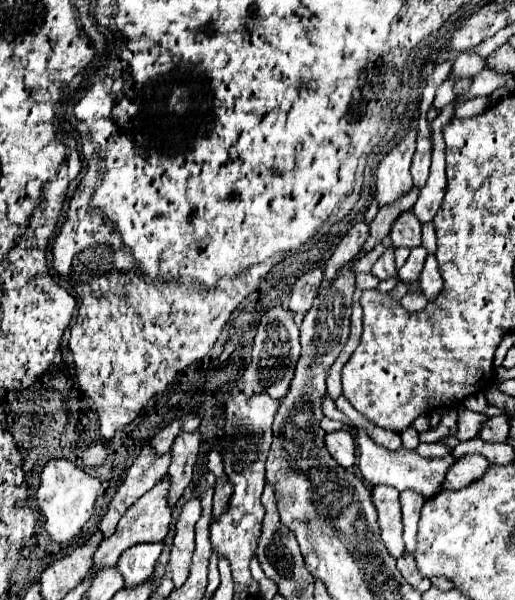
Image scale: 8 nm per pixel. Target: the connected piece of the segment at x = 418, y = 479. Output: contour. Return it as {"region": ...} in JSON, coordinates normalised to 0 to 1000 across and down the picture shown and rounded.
{"region":[[[707,720],[691,723],[691,740],[695,740],[695,780],[699,780],[699,787],[715,807],[722,807],[722,810],[726,807],[750,807],[750,810],[761,810],[769,817],[804,817],[827,830],[839,830],[854,817],[870,777],[885,767],[882,760],[835,767],[835,763],[819,763],[804,750],[788,750],[788,747],[757,753],[757,750],[734,743]]]}

